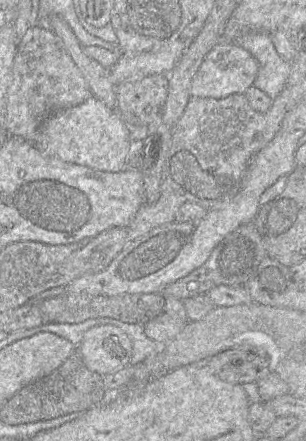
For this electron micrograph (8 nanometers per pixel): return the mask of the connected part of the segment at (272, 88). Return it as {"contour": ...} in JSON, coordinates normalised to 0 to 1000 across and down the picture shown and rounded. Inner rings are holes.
{"contour":[[[863,70],[797,73],[765,98],[817,118],[843,141],[846,156],[827,195],[899,224],[938,186],[948,143],[905,120],[886,77]]]}

